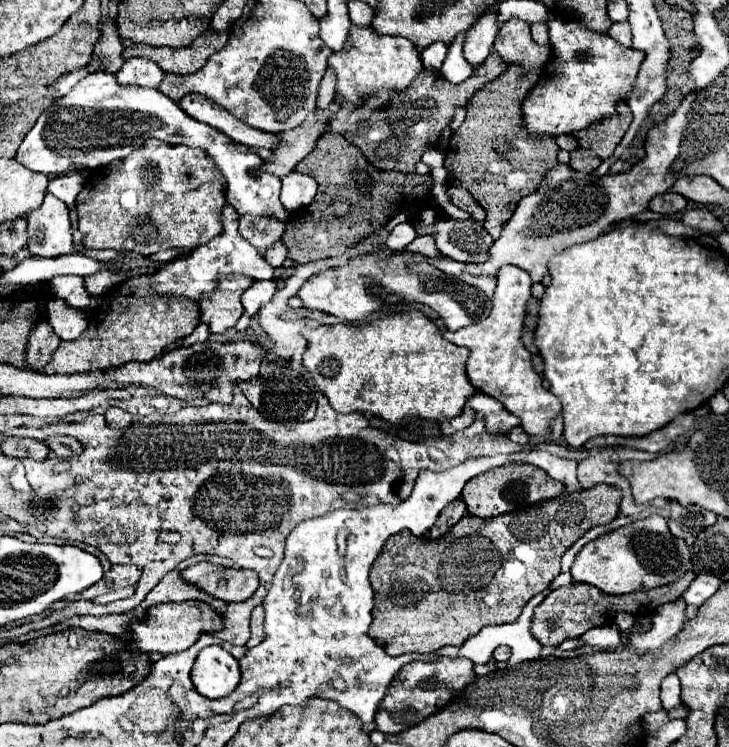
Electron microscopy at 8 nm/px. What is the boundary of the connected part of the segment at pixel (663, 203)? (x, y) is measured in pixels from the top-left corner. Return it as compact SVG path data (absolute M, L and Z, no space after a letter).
M668 191L668 193L662 193L650 201L650 211L662 213L662 215L674 215L674 213L684 211L686 205L688 205L686 197L674 193L674 191Z

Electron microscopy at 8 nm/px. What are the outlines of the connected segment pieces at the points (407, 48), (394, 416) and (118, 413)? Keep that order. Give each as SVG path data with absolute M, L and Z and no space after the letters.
M352 25L348 41L342 51L328 57L328 67L336 73L336 95L342 97L340 109L330 117L328 129L340 135L358 131L364 123L370 121L370 115L388 105L392 93L404 91L424 69L416 45L398 35L380 35L372 27Z
M420 311L408 315L386 315L376 323L358 327L338 323L302 329L302 335L310 343L302 363L312 373L316 387L328 397L330 405L338 413L372 413L388 423L410 423L414 417L444 421L460 415L468 397L476 393L466 377L466 359L470 351L442 339L438 327Z
M110 407L106 411L106 421L108 421L108 425L112 429L126 429L126 427L130 427L134 423L134 417L130 413L118 409L118 407Z

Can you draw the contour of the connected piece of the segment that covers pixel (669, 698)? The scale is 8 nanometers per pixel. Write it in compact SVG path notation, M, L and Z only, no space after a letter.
M670 673L664 681L662 681L662 693L660 693L660 699L662 699L662 707L666 711L674 709L680 705L680 679Z

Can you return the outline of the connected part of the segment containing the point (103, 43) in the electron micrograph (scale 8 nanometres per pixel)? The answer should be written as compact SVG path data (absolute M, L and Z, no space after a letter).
M106 21L104 27L102 27L102 39L98 39L96 49L94 49L94 55L96 55L96 57L106 59L104 71L116 73L116 71L122 67L122 63L124 63L124 59L122 59L122 49L124 49L124 45L122 45L118 33L112 29L112 23Z

